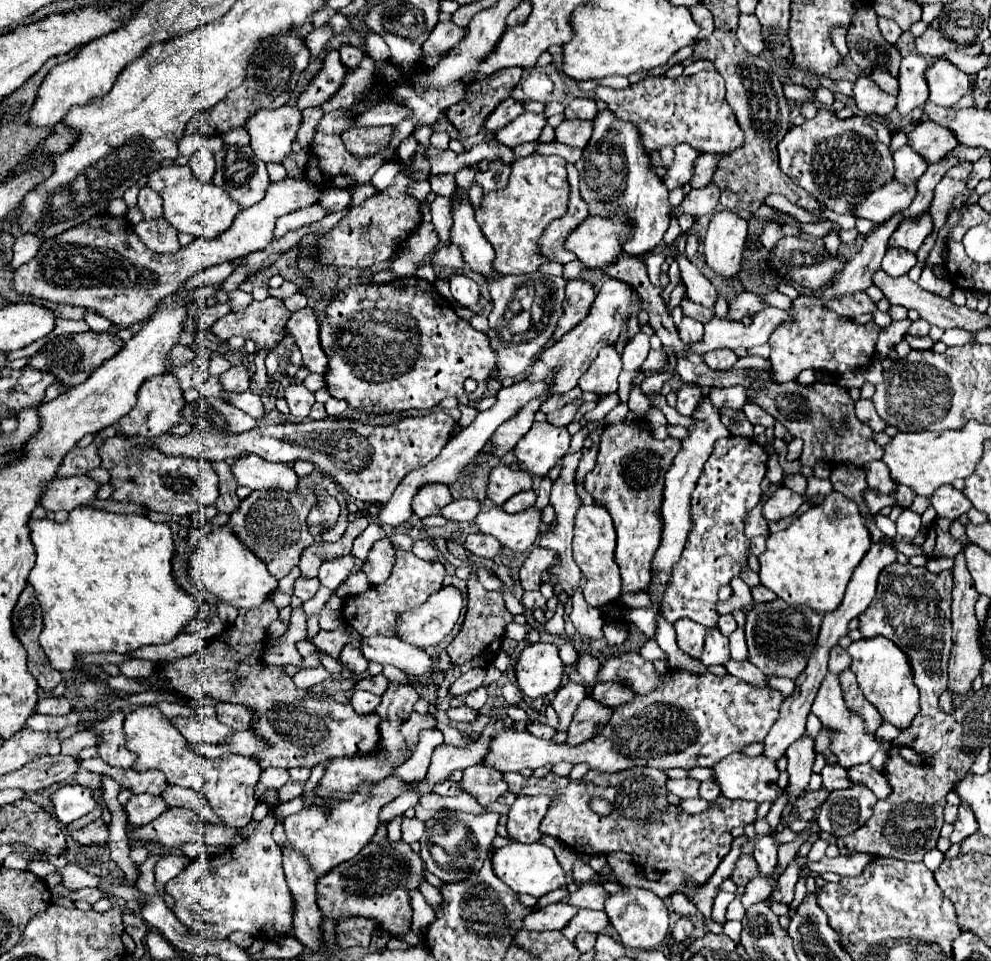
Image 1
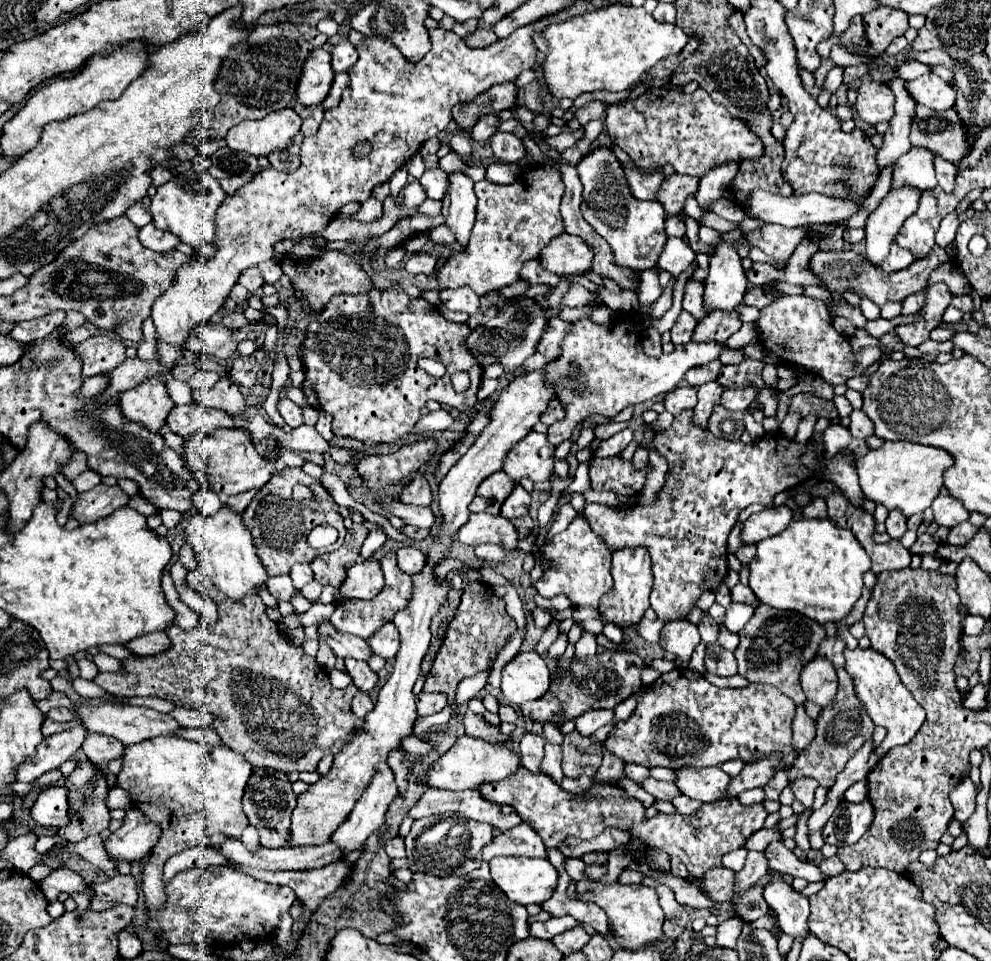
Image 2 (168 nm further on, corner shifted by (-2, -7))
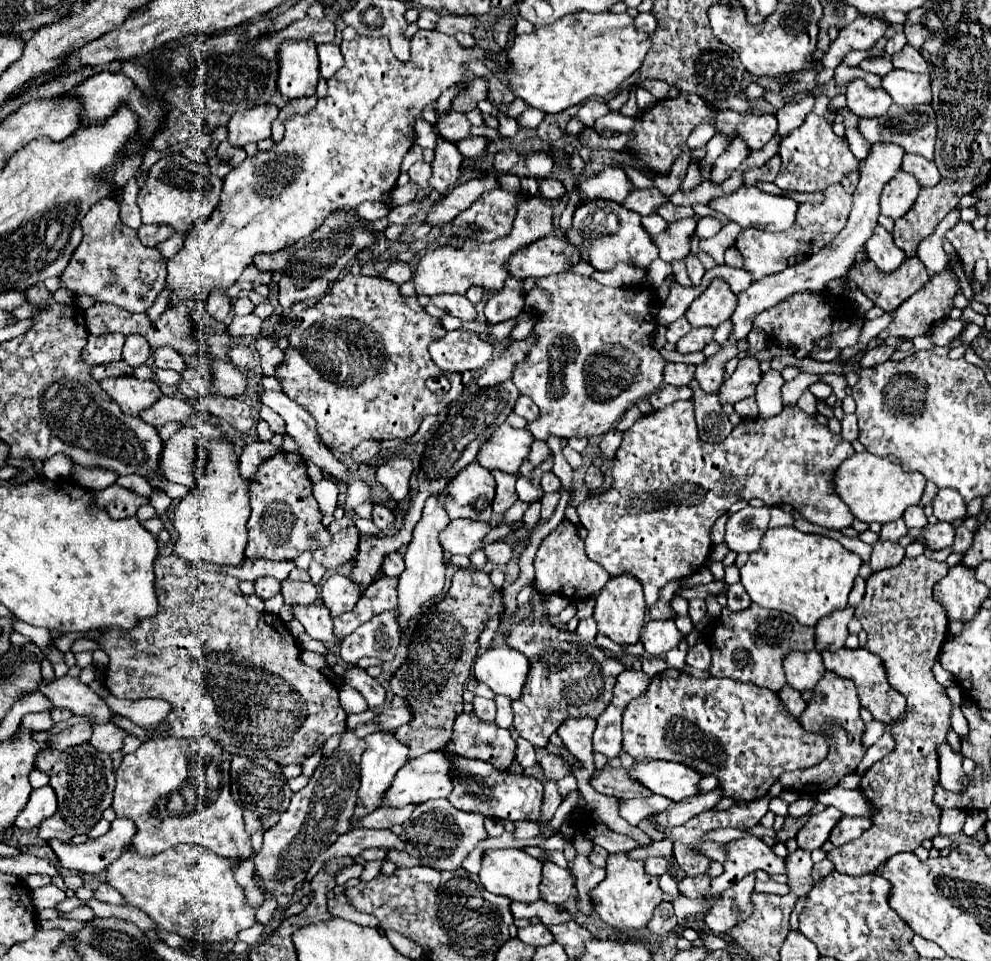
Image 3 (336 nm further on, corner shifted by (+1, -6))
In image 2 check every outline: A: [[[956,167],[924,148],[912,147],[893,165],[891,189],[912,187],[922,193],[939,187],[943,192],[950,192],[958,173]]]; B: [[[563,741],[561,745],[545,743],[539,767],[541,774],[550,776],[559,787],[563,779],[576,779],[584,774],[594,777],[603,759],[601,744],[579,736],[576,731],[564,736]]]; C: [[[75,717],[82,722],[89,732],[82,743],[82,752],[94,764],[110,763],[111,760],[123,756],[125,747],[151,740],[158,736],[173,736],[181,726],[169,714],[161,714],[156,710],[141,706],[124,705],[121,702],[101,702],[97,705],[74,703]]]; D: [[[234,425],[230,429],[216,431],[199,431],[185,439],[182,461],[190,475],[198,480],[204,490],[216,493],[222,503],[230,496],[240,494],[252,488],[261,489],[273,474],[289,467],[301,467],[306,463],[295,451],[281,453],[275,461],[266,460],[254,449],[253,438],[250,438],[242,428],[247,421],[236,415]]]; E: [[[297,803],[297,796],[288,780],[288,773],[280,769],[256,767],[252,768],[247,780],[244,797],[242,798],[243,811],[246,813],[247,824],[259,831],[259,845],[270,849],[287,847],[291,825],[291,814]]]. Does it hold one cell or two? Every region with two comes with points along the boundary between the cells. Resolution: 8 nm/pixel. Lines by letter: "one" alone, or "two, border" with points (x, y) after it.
A: two, border (936, 156), (932, 163), (937, 186)
B: two, border (561, 745), (560, 766), (565, 778)
C: two, border (89, 733), (92, 731), (111, 735), (125, 746)
D: one
E: one

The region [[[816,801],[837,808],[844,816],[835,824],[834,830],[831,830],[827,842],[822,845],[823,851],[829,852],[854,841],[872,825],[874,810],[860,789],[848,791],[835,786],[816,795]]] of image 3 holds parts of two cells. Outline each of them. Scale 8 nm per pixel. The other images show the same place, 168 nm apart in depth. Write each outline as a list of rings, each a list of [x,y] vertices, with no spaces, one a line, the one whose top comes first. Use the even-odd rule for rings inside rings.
[[[835,786],[832,789],[828,789],[828,791],[823,791],[823,793],[816,795],[816,801],[825,804],[825,806],[837,808],[843,816],[864,816],[872,818],[872,814],[874,813],[872,806],[865,799],[860,789],[848,791]]]
[[[844,815],[835,824],[834,830],[831,830],[827,842],[822,845],[822,850],[829,852],[831,849],[854,841],[871,825],[872,818],[870,817]]]

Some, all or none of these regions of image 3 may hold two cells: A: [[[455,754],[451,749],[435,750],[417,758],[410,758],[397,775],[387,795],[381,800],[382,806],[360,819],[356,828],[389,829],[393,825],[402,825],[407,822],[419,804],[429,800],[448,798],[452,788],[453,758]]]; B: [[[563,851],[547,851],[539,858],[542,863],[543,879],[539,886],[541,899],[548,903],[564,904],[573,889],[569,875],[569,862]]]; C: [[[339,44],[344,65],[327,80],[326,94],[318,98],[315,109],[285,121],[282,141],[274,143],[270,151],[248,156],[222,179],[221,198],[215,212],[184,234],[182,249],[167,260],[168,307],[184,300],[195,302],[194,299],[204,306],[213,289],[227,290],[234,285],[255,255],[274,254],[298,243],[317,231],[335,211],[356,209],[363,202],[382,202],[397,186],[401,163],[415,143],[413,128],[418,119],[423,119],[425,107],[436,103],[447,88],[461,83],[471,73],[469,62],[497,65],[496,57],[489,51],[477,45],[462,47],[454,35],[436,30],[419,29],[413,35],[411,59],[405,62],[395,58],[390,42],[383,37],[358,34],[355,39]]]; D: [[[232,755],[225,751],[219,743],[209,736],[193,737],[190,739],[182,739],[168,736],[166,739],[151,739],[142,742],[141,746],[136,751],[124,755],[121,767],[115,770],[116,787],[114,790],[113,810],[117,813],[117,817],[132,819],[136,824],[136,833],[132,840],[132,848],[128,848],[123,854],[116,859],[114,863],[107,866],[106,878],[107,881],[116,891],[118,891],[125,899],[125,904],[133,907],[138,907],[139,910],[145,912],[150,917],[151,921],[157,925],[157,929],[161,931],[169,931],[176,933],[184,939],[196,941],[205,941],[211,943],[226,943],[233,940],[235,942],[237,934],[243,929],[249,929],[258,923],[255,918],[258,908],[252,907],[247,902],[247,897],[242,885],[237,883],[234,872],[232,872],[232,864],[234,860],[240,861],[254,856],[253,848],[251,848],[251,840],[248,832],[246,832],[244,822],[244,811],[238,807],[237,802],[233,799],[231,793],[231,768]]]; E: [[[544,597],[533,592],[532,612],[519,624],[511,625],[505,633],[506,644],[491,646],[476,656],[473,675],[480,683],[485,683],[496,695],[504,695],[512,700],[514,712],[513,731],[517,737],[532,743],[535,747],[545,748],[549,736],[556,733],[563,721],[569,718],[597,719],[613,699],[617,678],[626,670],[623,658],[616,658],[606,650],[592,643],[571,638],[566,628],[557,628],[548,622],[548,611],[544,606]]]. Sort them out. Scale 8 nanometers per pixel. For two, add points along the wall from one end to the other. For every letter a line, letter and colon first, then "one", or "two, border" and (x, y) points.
A: two, border (418, 804), (400, 806), (382, 806)
B: two, border (542, 864), (545, 860), (550, 860), (568, 870)
C: one
D: two, border (132, 848), (139, 854), (147, 857), (180, 843), (192, 843), (234, 859)
E: two, border (506, 644), (520, 651), (529, 663), (528, 674), (523, 683), (522, 693), (512, 700)

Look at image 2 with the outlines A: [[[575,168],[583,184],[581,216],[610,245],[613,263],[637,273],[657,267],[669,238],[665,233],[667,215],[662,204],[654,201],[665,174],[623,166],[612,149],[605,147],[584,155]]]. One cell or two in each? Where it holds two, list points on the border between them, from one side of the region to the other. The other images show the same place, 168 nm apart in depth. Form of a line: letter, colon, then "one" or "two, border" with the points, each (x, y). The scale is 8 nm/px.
A: two, border (624, 166), (622, 168), (622, 175), (626, 180), (629, 192), (635, 198), (653, 201)

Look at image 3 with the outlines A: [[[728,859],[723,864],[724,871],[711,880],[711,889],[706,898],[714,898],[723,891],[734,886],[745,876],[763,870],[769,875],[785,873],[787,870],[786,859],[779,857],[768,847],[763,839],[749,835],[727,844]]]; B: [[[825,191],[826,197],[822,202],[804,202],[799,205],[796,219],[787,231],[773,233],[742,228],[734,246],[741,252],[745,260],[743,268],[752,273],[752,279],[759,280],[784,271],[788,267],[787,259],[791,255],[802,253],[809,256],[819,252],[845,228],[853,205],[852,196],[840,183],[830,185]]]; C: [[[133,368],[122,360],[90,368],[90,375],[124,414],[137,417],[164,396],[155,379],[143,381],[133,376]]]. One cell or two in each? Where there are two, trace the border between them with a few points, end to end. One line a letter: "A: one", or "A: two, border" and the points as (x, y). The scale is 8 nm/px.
A: one
B: one
C: two, border (132, 376), (110, 376), (103, 378), (99, 382)

